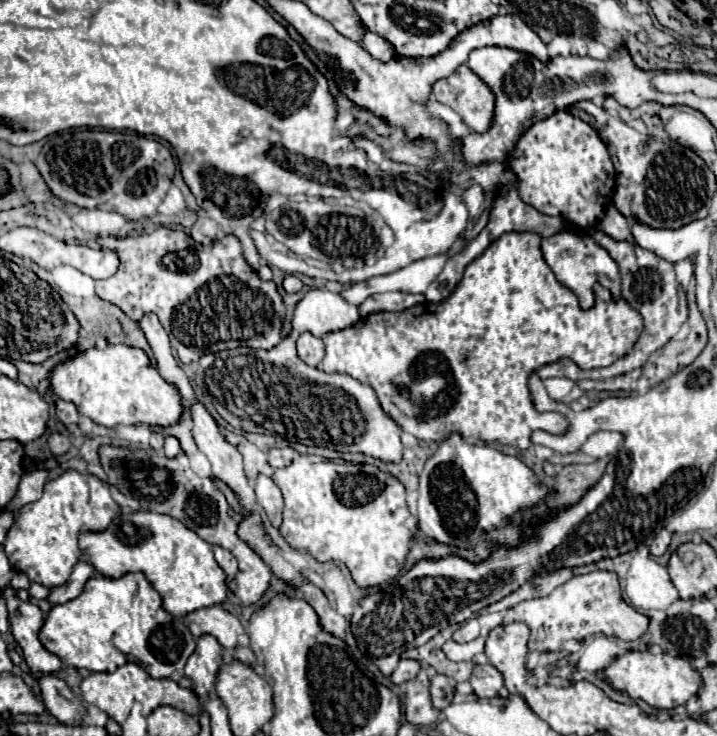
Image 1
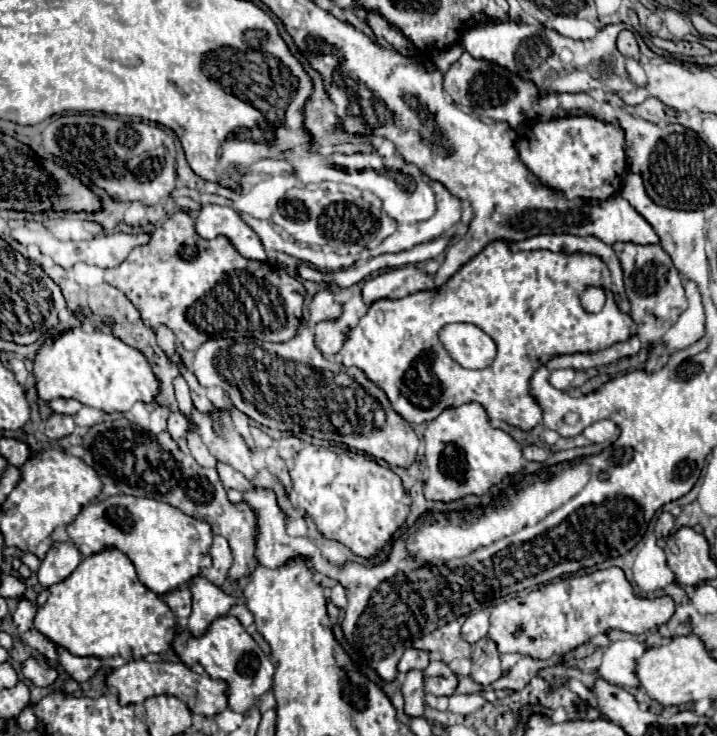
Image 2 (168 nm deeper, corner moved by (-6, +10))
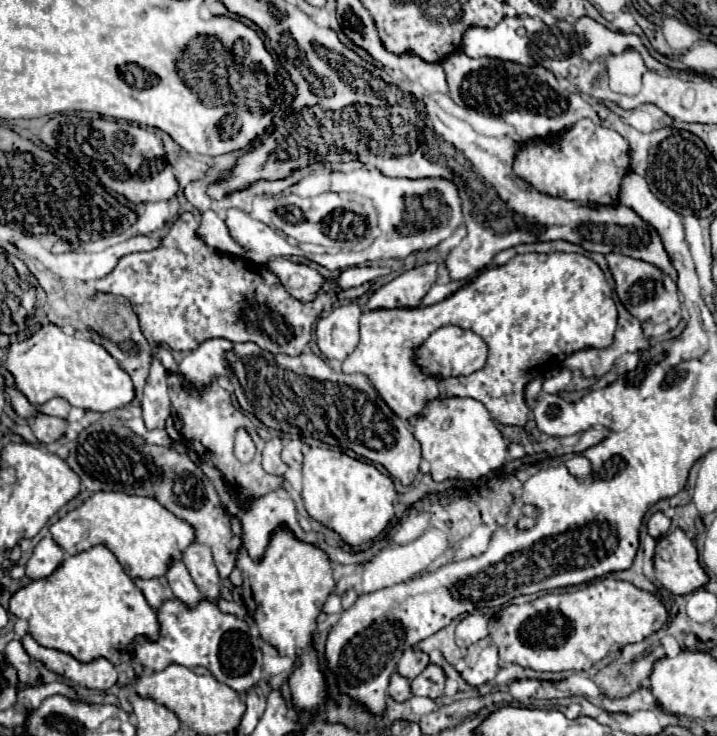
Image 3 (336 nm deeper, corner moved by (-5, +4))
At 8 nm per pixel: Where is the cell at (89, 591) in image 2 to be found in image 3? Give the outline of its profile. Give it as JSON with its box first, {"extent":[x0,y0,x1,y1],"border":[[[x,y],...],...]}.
{"extent":[9,546,159,666],"border":[[[93,546],[91,550],[67,556],[59,564],[59,568],[55,568],[47,578],[31,580],[23,588],[19,588],[9,598],[9,612],[15,618],[25,618],[29,622],[29,634],[35,638],[35,642],[39,642],[45,648],[67,652],[79,662],[91,662],[95,658],[107,658],[115,666],[131,662],[129,650],[133,646],[133,638],[143,634],[155,640],[159,632],[155,610],[147,606],[143,592],[135,588],[135,582],[123,572],[115,554],[111,554],[111,550],[107,550],[105,546]]]}

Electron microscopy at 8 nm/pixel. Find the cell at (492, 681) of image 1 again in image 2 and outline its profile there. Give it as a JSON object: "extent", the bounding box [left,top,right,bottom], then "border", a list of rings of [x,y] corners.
{"extent":[472,638,502,686],"border":[[[488,638],[478,640],[472,652],[472,678],[482,686],[490,686],[500,676],[502,676],[502,668],[500,668],[500,654],[496,650],[496,644]]]}

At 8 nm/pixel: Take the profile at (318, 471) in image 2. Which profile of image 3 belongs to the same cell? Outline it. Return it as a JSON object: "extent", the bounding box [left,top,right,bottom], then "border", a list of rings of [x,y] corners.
{"extent":[303,448,397,546],"border":[[[307,448],[303,460],[303,502],[311,518],[319,520],[327,528],[341,534],[341,538],[351,546],[361,546],[375,536],[379,536],[385,526],[391,522],[395,510],[393,502],[397,500],[395,486],[389,476],[381,474],[373,464],[365,464],[345,452],[331,450],[331,448]]]}

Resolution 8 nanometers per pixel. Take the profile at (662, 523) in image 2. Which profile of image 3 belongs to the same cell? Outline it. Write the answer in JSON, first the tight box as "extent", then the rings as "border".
{"extent":[647,512,671,540],"border":[[[655,512],[655,514],[649,518],[649,522],[647,522],[647,530],[649,530],[649,534],[651,534],[655,540],[659,540],[661,536],[665,536],[667,530],[669,530],[669,526],[671,526],[671,520],[669,520],[663,512]]]}

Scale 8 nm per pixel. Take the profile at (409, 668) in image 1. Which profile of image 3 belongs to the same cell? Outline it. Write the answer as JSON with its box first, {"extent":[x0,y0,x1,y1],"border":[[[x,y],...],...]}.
{"extent":[397,650,429,680],"border":[[[405,650],[401,660],[399,660],[399,664],[397,664],[397,672],[411,680],[411,678],[419,676],[427,666],[429,666],[429,656],[425,652]]]}

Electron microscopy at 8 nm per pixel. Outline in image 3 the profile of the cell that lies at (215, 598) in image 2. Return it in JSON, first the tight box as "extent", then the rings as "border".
{"extent":[165,558,203,606],"border":[[[173,558],[173,560],[169,562],[169,568],[167,568],[165,578],[167,578],[173,594],[175,594],[179,600],[183,600],[187,606],[195,606],[197,602],[203,600],[203,594],[197,590],[195,582],[191,580],[191,576],[189,576],[189,572],[187,572],[187,568],[183,566],[181,560]]]}

